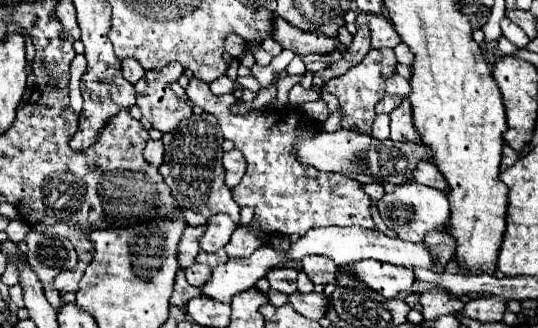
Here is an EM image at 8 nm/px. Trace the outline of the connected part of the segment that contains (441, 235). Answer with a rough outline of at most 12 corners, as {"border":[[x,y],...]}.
{"border":[[430,231],[422,241],[444,267],[454,257],[456,241],[444,231]]}

